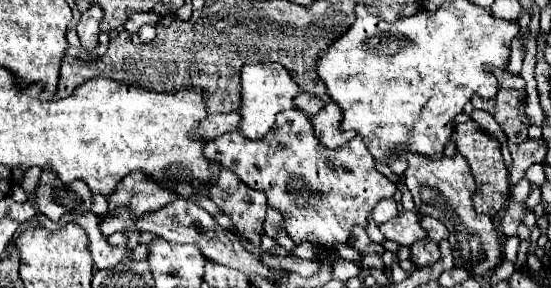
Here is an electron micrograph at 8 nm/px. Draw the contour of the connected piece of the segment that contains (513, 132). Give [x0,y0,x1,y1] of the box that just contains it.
[472,69,528,143]

